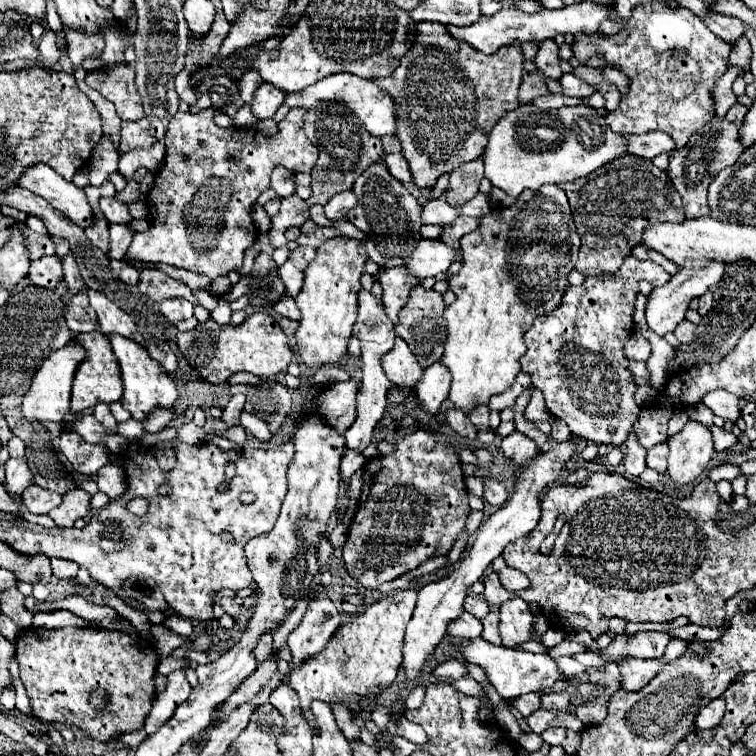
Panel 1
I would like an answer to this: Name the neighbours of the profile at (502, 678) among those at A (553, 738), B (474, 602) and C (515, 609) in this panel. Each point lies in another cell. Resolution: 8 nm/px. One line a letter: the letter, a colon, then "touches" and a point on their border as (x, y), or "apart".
A: apart
B: apart
C: touches (508, 647)

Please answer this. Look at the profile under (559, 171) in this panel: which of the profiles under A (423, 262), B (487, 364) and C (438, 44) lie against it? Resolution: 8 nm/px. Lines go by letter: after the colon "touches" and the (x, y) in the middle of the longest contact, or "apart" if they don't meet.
A: apart
B: touches (547, 183)
C: touches (494, 126)

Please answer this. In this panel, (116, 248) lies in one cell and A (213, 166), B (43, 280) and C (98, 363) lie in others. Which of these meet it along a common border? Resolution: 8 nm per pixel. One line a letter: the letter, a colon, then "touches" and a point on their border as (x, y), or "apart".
A: touches (129, 245)
B: apart
C: apart

